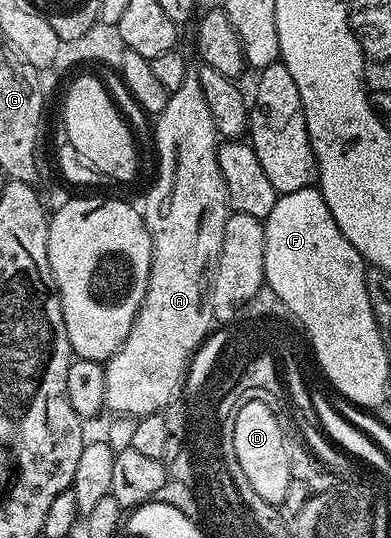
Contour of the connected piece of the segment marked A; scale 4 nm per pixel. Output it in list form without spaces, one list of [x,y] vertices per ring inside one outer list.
[[[188,65],[181,88],[170,91],[165,108],[154,119],[155,150],[159,153],[159,171],[155,183],[147,190],[147,199],[141,205],[143,222],[151,237],[151,267],[145,300],[129,328],[129,334],[114,356],[107,359],[105,372],[104,407],[115,416],[142,416],[158,414],[176,401],[184,387],[188,362],[206,341],[213,326],[209,309],[209,291],[215,264],[219,260],[225,224],[229,217],[227,189],[217,164],[217,135],[209,104],[201,93],[199,66]]]

